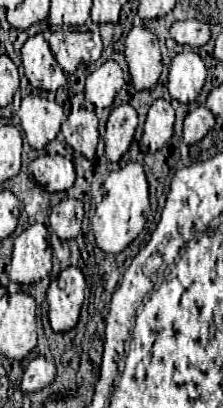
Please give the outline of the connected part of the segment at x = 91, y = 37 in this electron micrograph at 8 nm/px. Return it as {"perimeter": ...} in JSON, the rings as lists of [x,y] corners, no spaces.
{"perimeter":[[[58,30],[50,34],[48,44],[64,72],[74,72],[82,64],[96,62],[102,52],[102,40],[98,32]]]}

